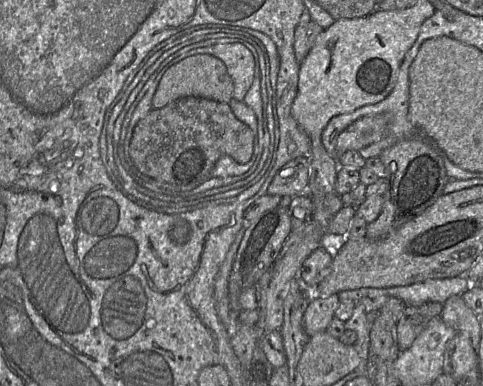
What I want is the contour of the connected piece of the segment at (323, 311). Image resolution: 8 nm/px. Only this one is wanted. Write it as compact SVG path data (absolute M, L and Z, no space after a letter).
M338 295L313 296L309 300L303 314L303 326L309 337L327 329L340 302Z

